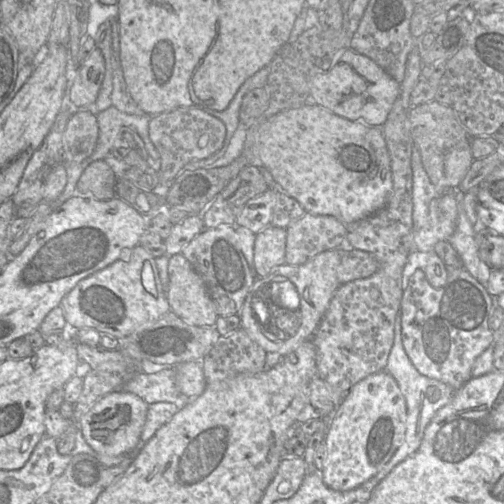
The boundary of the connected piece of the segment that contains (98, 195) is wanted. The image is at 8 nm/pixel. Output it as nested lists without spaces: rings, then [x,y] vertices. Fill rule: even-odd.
[[[97,160],[90,163],[81,174],[76,190],[85,198],[97,200],[110,200],[116,196],[116,175],[103,161]]]

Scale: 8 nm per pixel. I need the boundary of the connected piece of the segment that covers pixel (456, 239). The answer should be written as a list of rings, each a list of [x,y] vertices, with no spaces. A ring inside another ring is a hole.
[[[462,197],[459,199],[459,211],[456,228],[448,242],[461,257],[463,268],[476,280],[486,287],[492,268],[481,260],[475,231],[480,227],[476,214],[476,224],[469,221],[463,206]]]

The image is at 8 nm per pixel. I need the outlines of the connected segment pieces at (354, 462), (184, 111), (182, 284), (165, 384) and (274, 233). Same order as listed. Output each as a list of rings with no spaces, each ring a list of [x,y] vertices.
[[[386,370],[356,383],[326,427],[327,456],[319,471],[325,485],[337,491],[349,491],[374,477],[402,444],[406,422],[406,400],[396,379]]]
[[[180,107],[153,116],[148,129],[149,137],[160,154],[160,183],[171,183],[186,164],[219,151],[226,136],[225,124],[220,119],[195,107]]]
[[[177,253],[169,257],[166,297],[170,309],[195,326],[215,326],[218,314],[201,276]]]
[[[167,366],[152,374],[137,373],[121,390],[139,396],[148,404],[170,402],[182,408],[186,401],[176,386],[175,378],[175,366]]]
[[[267,226],[256,233],[253,261],[260,277],[286,263],[286,237],[286,229],[275,226]]]

